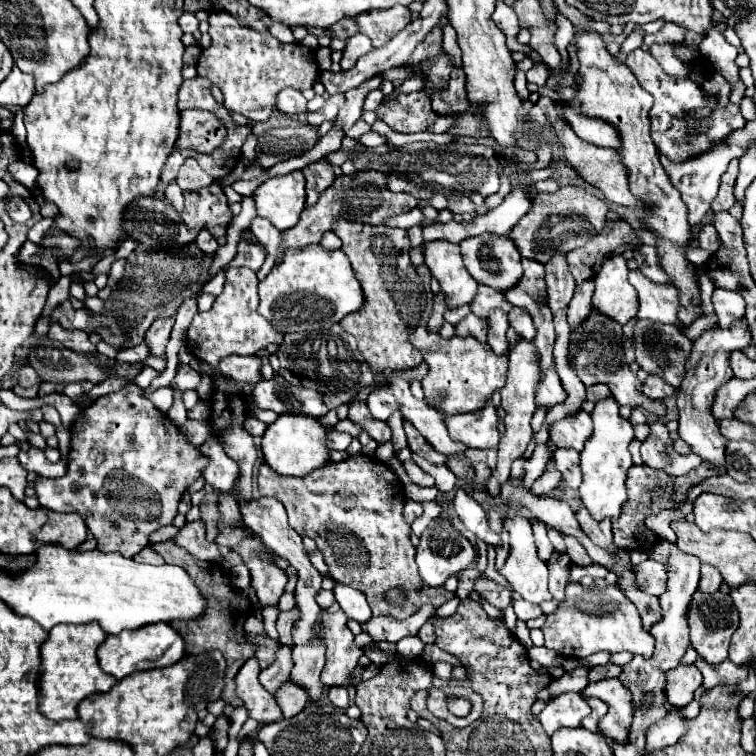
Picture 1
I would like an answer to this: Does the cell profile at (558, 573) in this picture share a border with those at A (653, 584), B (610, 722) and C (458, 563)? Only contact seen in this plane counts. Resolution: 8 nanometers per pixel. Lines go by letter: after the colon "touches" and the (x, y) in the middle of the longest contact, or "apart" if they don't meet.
A: apart
B: apart
C: apart

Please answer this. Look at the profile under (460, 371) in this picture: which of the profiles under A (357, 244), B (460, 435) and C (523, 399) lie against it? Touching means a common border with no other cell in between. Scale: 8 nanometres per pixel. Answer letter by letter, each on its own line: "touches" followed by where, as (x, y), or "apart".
A: touches (415, 346)
B: touches (467, 412)
C: touches (506, 371)

